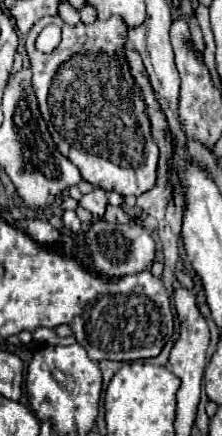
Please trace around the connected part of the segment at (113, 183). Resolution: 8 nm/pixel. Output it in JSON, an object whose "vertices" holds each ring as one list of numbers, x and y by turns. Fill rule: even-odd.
{"vertices":[[44,17,26,35,26,51,34,73,32,85,36,89,42,117,46,119,60,153,62,155,68,153,66,157,80,169,82,179,92,183,94,187,102,187,104,191,116,191,122,197,126,195,138,197,154,187,158,147,150,135,150,121,144,113,146,105,140,99,140,91,122,55,124,43,126,43,126,25,118,17,110,17,108,21,96,21,94,25,78,23,76,27,66,25,60,17],[50,23,62,29,62,41,54,53,44,55,34,49,34,41,38,33]]}

